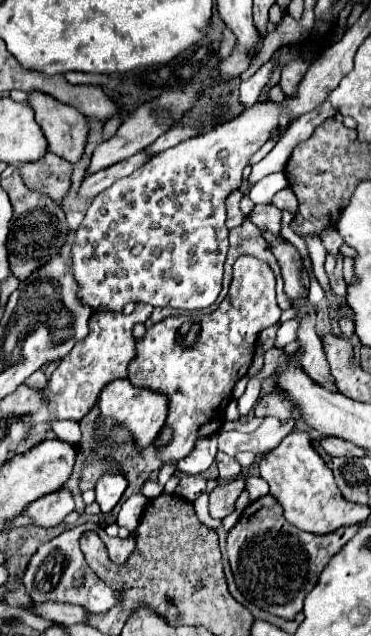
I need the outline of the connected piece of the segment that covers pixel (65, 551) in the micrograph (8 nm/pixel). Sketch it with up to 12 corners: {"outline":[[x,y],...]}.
{"outline":[[83,523],[43,543],[25,569],[33,603],[105,613],[121,601],[89,569]]}

